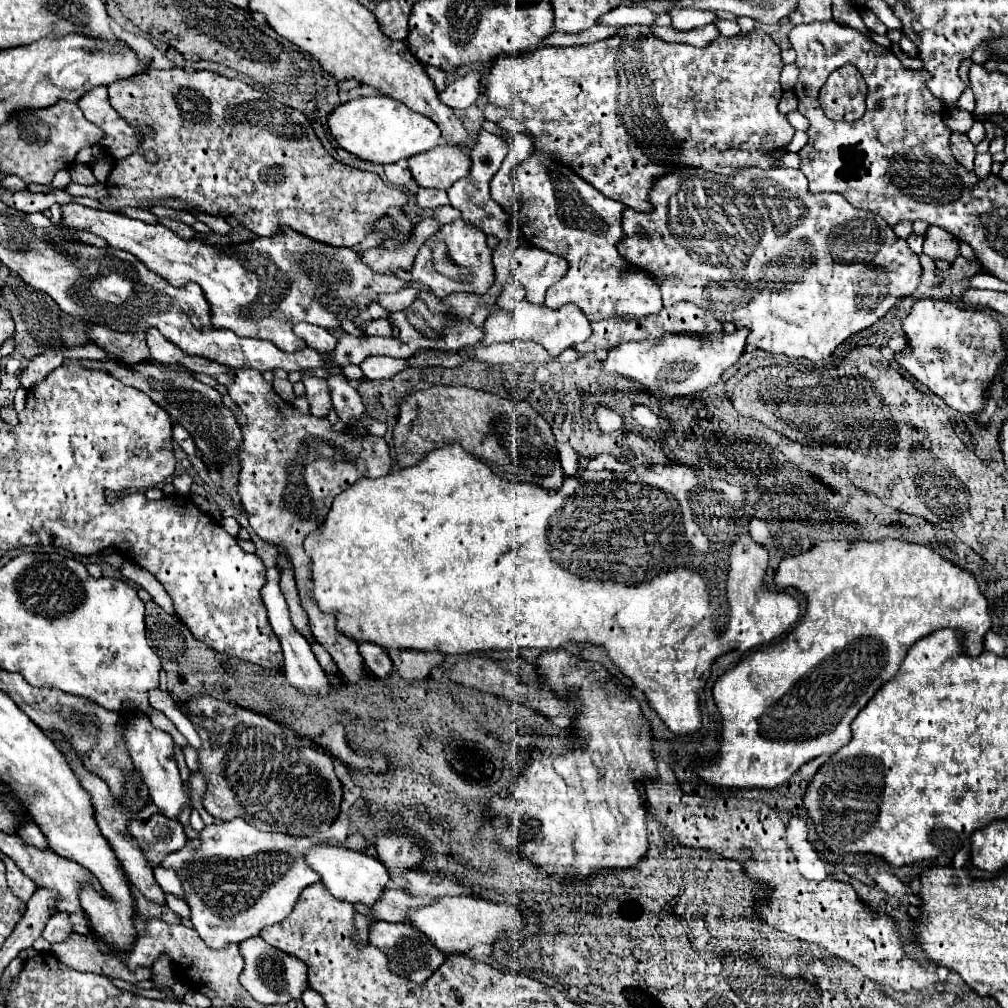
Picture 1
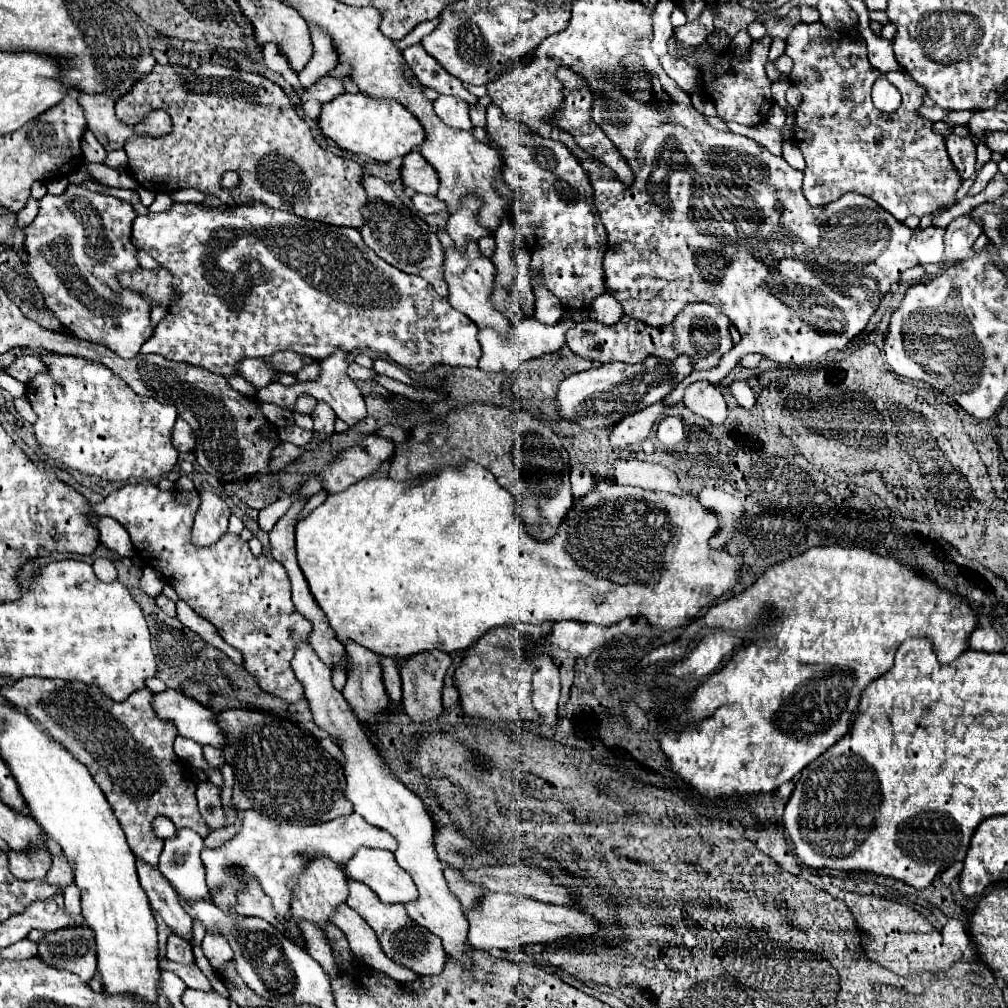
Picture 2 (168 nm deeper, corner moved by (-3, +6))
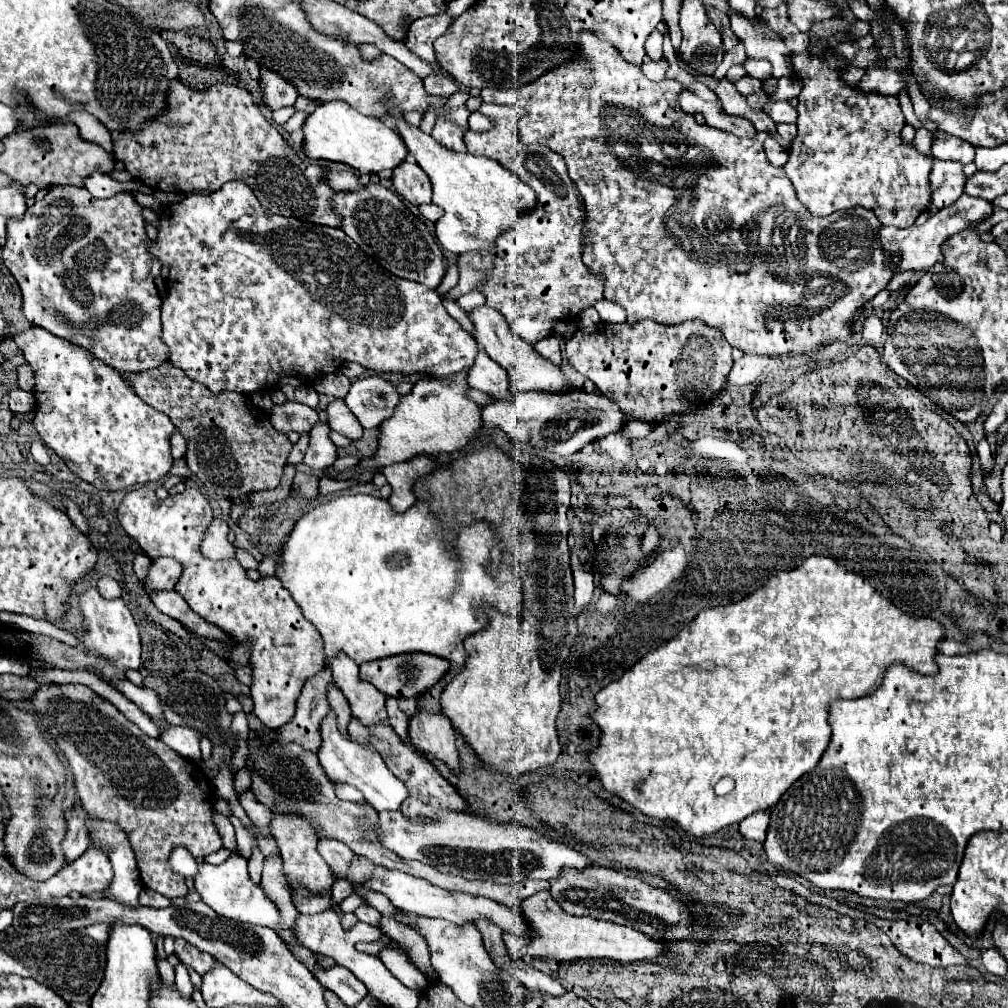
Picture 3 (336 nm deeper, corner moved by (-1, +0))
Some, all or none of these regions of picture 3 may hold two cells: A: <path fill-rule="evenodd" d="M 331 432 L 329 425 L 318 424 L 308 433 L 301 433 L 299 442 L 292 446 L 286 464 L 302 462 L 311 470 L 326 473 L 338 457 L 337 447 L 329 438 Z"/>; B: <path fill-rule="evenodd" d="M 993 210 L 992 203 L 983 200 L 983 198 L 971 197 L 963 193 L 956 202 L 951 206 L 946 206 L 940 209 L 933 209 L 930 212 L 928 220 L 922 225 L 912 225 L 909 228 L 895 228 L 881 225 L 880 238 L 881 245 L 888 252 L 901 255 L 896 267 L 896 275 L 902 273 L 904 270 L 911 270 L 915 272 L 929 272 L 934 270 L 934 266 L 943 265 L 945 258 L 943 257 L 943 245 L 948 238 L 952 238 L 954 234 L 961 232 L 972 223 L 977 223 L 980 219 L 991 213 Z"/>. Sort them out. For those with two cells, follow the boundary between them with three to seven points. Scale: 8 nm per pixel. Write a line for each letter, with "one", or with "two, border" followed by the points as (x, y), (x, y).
A: two, border (308, 432), (309, 440), (302, 461)
B: one

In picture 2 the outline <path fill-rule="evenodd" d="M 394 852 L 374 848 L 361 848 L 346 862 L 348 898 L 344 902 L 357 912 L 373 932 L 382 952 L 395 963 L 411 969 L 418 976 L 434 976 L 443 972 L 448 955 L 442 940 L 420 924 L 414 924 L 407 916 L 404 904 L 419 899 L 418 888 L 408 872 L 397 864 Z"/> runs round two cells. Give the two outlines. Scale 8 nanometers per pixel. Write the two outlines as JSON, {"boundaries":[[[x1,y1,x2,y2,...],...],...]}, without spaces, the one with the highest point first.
{"boundaries":[[[361,848,346,862,345,873,364,882,383,903,407,904,419,899,418,888,408,872,397,864,394,852]],[[346,877,348,880,348,898,344,902,357,912,373,932,377,934,377,940,381,945,382,952,387,954,395,963,402,964,403,967,411,969,418,976,434,976,443,972,446,966,448,955,446,954,442,940,429,932,427,928,420,924,414,924,407,916,407,911,403,904,383,903,371,888,360,880,354,880]]]}

